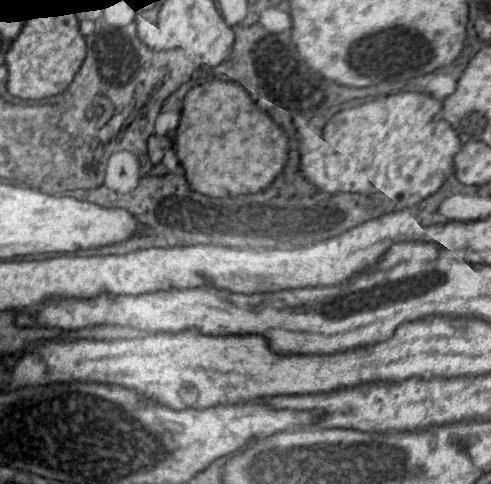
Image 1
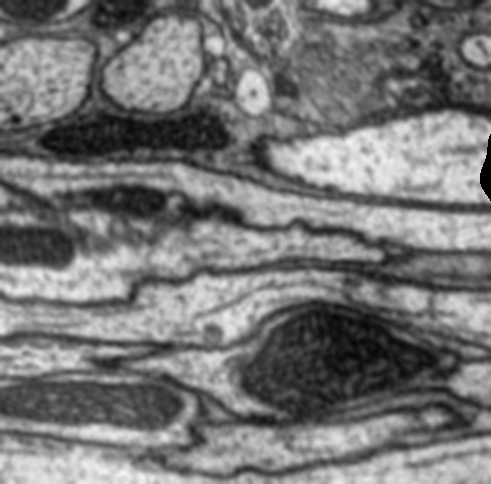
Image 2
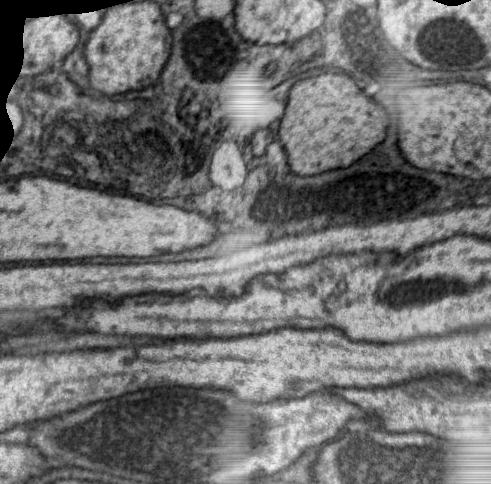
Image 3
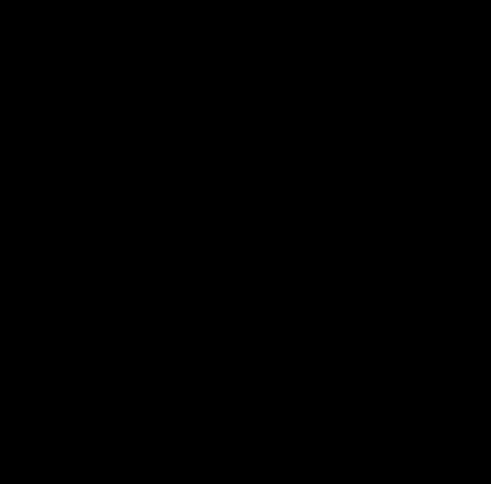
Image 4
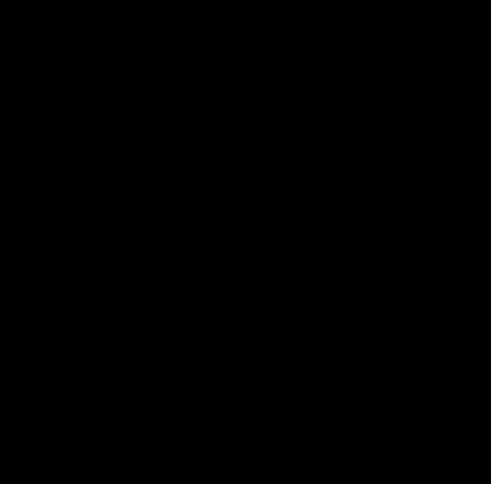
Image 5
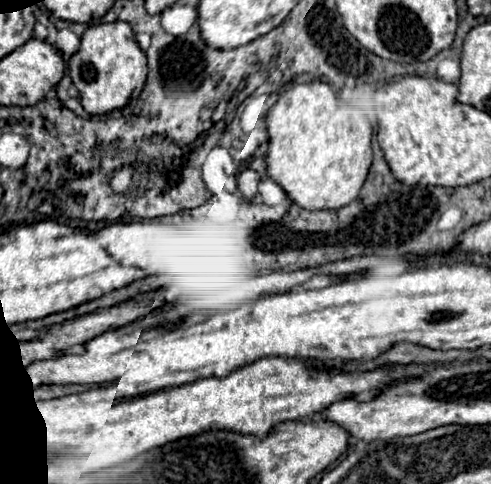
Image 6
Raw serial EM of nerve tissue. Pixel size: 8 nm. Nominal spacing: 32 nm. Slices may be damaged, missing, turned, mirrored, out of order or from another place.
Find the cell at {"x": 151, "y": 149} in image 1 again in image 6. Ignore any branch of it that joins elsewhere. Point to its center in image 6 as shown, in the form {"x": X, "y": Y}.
{"x": 248, "y": 179}

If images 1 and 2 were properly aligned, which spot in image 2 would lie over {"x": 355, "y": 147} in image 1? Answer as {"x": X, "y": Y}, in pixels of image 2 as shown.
{"x": 66, "y": 71}

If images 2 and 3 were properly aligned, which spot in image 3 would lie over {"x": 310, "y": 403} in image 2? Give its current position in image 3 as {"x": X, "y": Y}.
{"x": 182, "y": 473}

